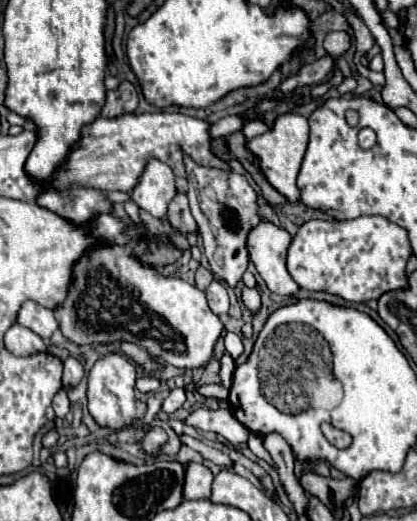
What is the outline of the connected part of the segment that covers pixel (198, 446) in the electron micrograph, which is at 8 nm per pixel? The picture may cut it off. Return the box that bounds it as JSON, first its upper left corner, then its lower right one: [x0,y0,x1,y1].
[180,434,234,468]

